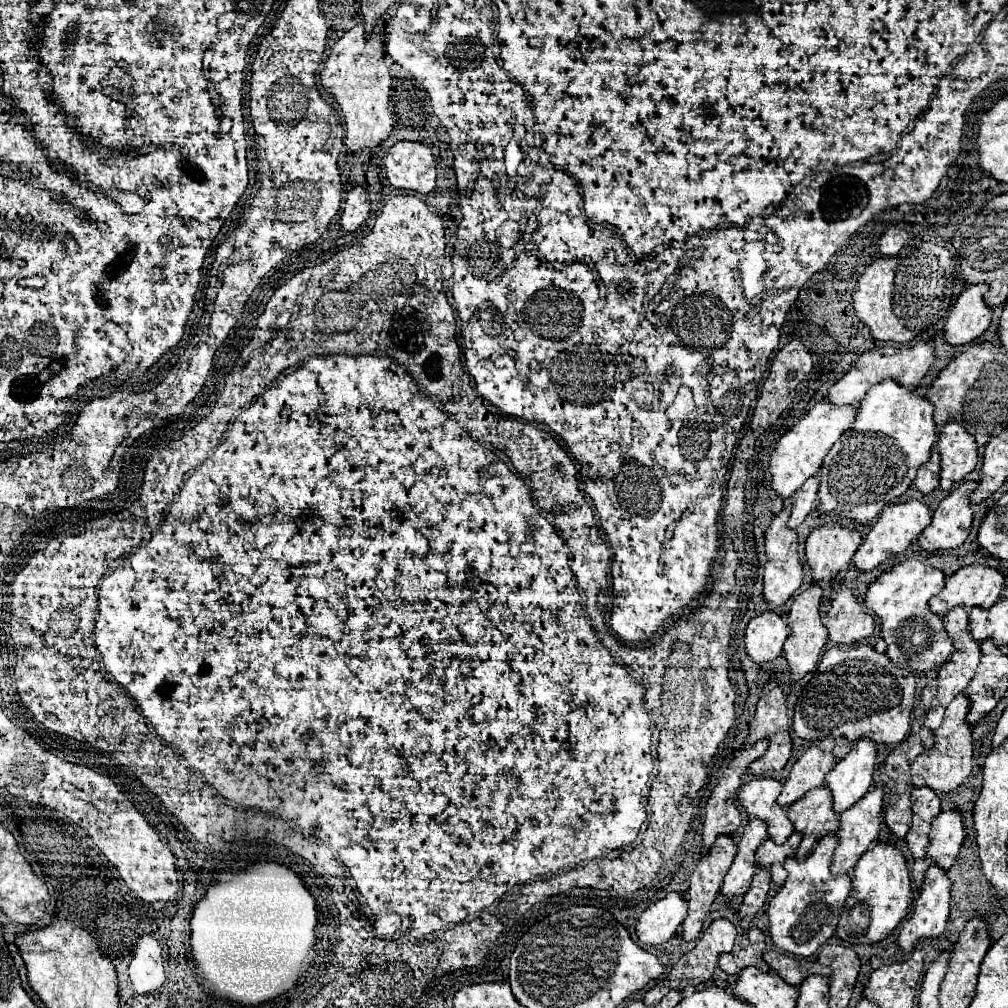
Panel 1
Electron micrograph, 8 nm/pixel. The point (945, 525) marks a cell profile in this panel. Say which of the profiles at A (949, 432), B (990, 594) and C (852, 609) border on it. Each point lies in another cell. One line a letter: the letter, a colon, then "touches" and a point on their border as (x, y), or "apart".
A: touches (956, 486)
B: apart
C: apart

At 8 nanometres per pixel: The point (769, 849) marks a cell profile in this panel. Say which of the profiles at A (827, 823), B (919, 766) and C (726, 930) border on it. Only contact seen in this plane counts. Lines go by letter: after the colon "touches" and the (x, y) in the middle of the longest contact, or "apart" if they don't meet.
A: touches (800, 842)
B: apart
C: apart

